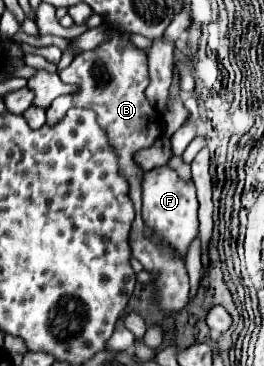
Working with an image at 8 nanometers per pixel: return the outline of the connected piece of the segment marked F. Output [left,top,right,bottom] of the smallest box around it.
[142,166,198,254]

